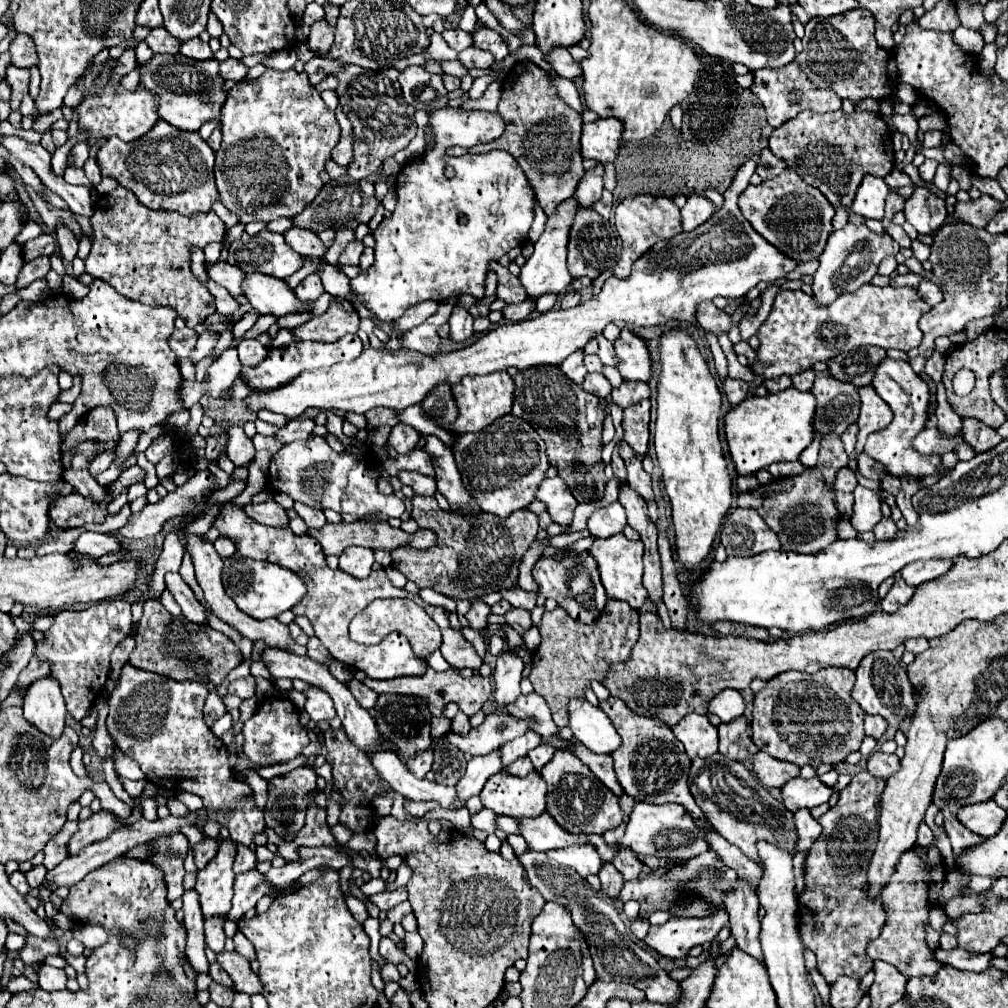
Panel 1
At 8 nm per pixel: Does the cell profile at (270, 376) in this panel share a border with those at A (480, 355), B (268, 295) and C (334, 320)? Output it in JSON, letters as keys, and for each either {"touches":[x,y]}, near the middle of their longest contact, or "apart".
{"A":{"touches":[308,371]},"B":"apart","C":{"touches":[329,341]}}

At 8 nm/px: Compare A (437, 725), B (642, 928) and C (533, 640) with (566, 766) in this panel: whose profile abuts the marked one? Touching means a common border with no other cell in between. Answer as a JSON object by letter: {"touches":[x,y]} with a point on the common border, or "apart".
{"A":"apart","B":"apart","C":"apart"}

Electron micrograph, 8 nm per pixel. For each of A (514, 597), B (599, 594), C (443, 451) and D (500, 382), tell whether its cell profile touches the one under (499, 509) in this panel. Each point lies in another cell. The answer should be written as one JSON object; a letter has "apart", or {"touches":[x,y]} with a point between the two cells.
{"A":"apart","B":"apart","C":{"touches":[461,476]},"D":{"touches":[482,428]}}

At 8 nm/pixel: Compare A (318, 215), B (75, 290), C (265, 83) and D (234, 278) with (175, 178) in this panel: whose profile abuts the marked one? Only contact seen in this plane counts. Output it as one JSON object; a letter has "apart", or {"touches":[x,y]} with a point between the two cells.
{"A":"apart","B":"apart","C":{"touches":[214,177]},"D":"apart"}

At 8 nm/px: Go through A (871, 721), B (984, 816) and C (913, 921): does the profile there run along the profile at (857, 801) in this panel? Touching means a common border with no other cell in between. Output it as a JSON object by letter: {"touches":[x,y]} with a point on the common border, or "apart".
{"A":"apart","B":"apart","C":{"touches":[880,931]}}

